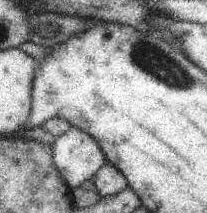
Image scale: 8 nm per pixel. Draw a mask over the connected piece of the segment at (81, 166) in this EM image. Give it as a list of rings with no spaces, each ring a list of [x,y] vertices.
[[[70,127],[50,145],[51,161],[60,180],[70,189],[80,186],[105,163],[98,143],[85,132]]]

